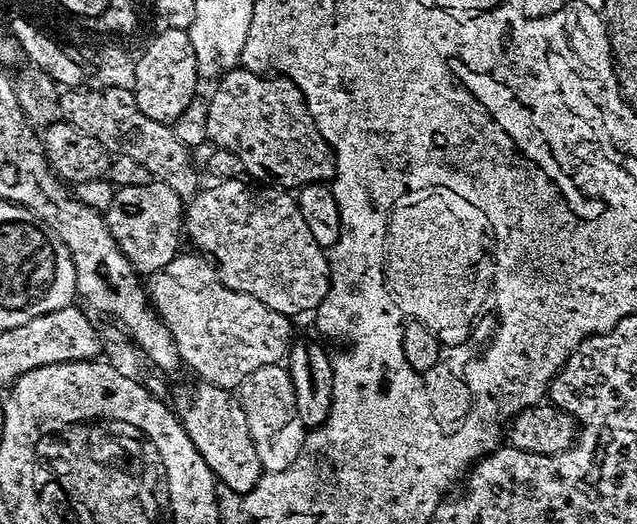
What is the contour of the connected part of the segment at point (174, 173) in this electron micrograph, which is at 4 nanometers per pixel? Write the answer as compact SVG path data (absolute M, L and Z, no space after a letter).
M89 86L63 91L60 96L61 115L76 126L76 130L88 134L88 138L96 138L107 152L140 162L153 179L172 186L176 194L184 198L195 196L200 190L200 183L197 170L190 165L192 152L184 146L184 142L180 142L180 138L176 138L173 127L148 118L148 114L136 106L133 91L106 87L99 87L97 91L93 92Z

